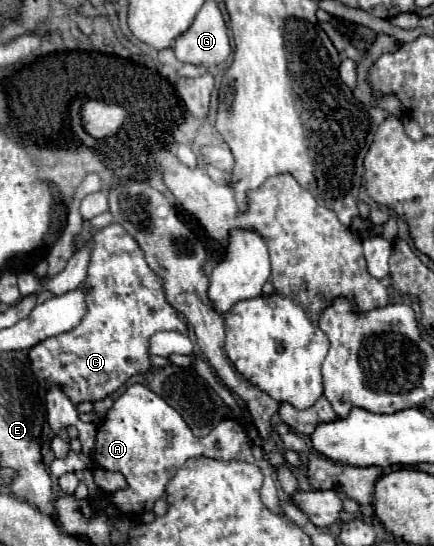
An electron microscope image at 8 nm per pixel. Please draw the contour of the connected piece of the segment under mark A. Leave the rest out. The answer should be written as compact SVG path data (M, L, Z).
M141 383L131 385L109 409L105 423L97 431L93 459L101 469L119 471L127 479L127 487L117 489L113 493L115 503L111 503L111 505L123 515L139 515L139 513L149 511L153 507L153 503L159 497L163 497L165 485L175 475L175 471L189 457L199 457L199 455L213 457L213 459L239 459L239 461L259 465L259 469L265 475L261 499L269 511L283 515L283 509L281 509L279 497L277 497L277 489L275 489L275 481L273 481L271 465L265 459L257 461L251 455L251 443L239 421L225 419L205 439L197 439L191 433L191 429L187 427L187 423L183 421L183 417L173 407L169 407L159 395L155 395L151 389L147 389Z

